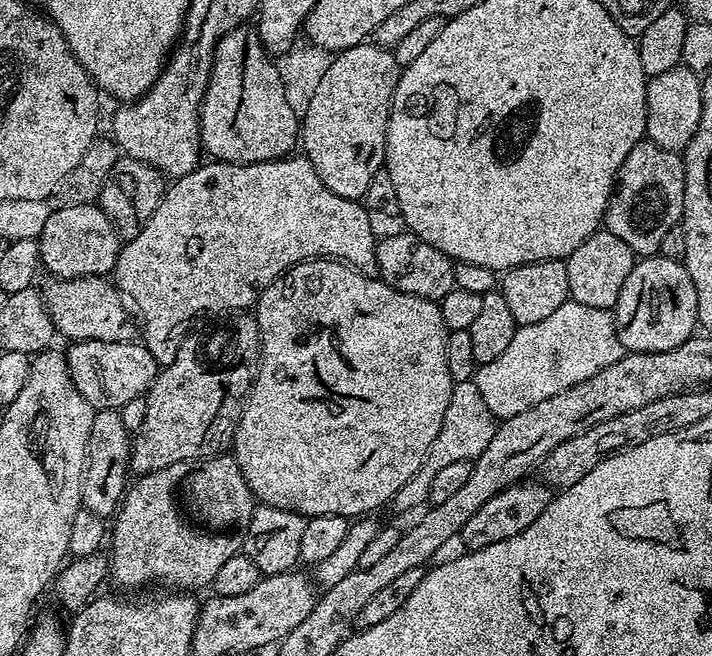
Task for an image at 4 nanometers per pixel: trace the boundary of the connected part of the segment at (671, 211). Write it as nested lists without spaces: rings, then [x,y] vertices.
[[[645,138],[626,154],[616,187],[604,211],[607,231],[614,233],[640,258],[659,253],[665,234],[681,223],[684,215],[684,162],[677,153],[653,144]]]

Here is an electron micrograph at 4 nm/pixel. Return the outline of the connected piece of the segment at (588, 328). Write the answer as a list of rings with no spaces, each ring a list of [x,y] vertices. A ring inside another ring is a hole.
[[[570,298],[550,318],[519,325],[506,351],[494,362],[477,367],[474,381],[486,408],[506,421],[570,386],[578,386],[578,382],[594,378],[598,370],[614,366],[625,354],[622,342],[618,342],[613,313],[606,308],[582,306]]]

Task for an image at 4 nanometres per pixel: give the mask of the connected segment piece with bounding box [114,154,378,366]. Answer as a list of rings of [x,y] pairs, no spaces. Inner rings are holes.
[[[293,154],[284,156],[281,160],[258,162],[257,164],[204,162],[190,174],[175,177],[167,185],[163,198],[158,202],[158,210],[154,210],[154,214],[150,214],[150,218],[144,223],[140,233],[131,237],[121,247],[114,269],[114,283],[124,293],[125,297],[131,301],[135,311],[138,313],[138,320],[142,325],[142,343],[144,347],[150,350],[150,354],[156,360],[157,365],[163,366],[172,361],[180,341],[189,335],[191,328],[188,327],[191,326],[192,319],[195,316],[200,316],[203,312],[224,314],[229,310],[251,309],[255,305],[257,298],[260,297],[260,292],[266,290],[266,286],[270,286],[279,276],[283,276],[288,269],[294,267],[295,264],[302,264],[305,260],[317,258],[343,260],[362,274],[376,276],[376,245],[378,236],[372,233],[372,220],[368,216],[372,217],[369,209],[361,201],[351,200],[350,198],[338,198],[338,194],[334,194],[334,190],[326,190],[322,178],[318,178],[314,166],[308,161],[307,156],[303,154]]]

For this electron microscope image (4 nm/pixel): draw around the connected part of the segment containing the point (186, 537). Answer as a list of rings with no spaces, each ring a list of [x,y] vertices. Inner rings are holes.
[[[165,468],[145,472],[124,493],[124,499],[110,528],[110,580],[124,588],[163,586],[168,590],[207,589],[218,575],[218,569],[229,559],[228,552],[240,549],[232,540],[208,540],[192,528],[180,524],[172,508],[172,484],[176,476]]]

